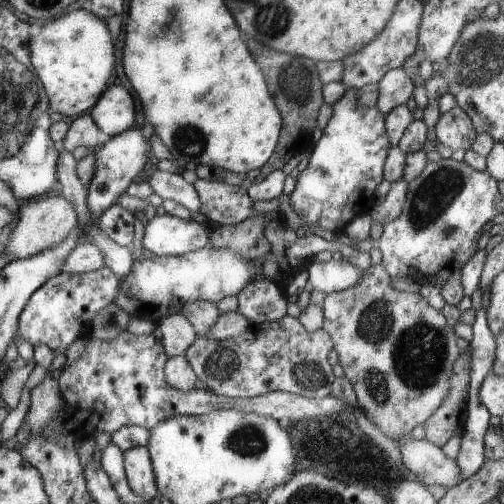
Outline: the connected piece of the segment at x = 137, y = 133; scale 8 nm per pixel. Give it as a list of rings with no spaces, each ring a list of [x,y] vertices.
[[[126,130],[122,134],[109,136],[106,142],[95,148],[96,149],[96,173],[92,176],[91,184],[88,185],[88,210],[90,218],[98,220],[106,208],[118,201],[119,196],[126,192],[126,188],[132,184],[134,178],[142,172],[144,165],[147,163],[148,154],[151,152],[150,141],[147,142],[144,134],[140,130]]]

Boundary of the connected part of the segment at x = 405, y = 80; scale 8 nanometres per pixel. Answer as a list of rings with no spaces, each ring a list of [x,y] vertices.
[[[403,68],[389,70],[377,85],[376,108],[385,115],[398,105],[406,105],[414,92],[412,78]]]

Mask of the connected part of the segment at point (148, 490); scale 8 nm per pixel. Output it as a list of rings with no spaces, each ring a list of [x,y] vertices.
[[[134,446],[123,454],[126,460],[128,486],[132,487],[134,494],[146,500],[153,499],[159,491],[147,447]]]

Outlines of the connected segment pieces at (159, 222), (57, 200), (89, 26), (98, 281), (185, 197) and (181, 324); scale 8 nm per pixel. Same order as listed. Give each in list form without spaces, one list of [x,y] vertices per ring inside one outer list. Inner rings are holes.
[[[160,211],[145,226],[143,246],[158,257],[180,256],[206,245],[208,230],[196,220],[184,220]]]
[[[47,194],[38,200],[27,200],[22,208],[19,209],[18,221],[10,240],[6,242],[4,255],[7,262],[13,260],[26,260],[30,256],[40,254],[42,250],[54,248],[56,244],[64,242],[64,238],[68,238],[68,234],[75,229],[76,226],[76,207],[68,202],[61,194]]]
[[[84,9],[74,10],[42,27],[36,38],[32,38],[30,55],[32,66],[36,67],[36,74],[40,75],[40,80],[44,83],[44,90],[47,90],[52,112],[58,112],[63,117],[78,117],[88,108],[94,107],[103,96],[104,90],[108,88],[114,66],[116,66],[116,48],[114,48],[108,24],[102,18],[98,18]]]
[[[106,266],[84,274],[59,274],[53,276],[50,280],[46,280],[28,299],[26,306],[20,313],[18,330],[16,331],[15,337],[28,340],[33,347],[38,346],[38,344],[46,344],[53,352],[60,352],[60,354],[66,353],[68,346],[70,346],[72,342],[80,338],[89,337],[92,318],[94,318],[104,306],[114,303],[116,296],[119,294],[120,286],[122,286],[120,280],[119,275]]]
[[[157,170],[148,184],[158,196],[173,200],[191,210],[193,214],[199,215],[198,210],[202,206],[199,194],[195,191],[195,186],[186,182],[181,174]]]
[[[183,313],[166,316],[158,322],[157,327],[163,334],[164,352],[168,358],[184,355],[197,338],[194,326],[184,318]]]

